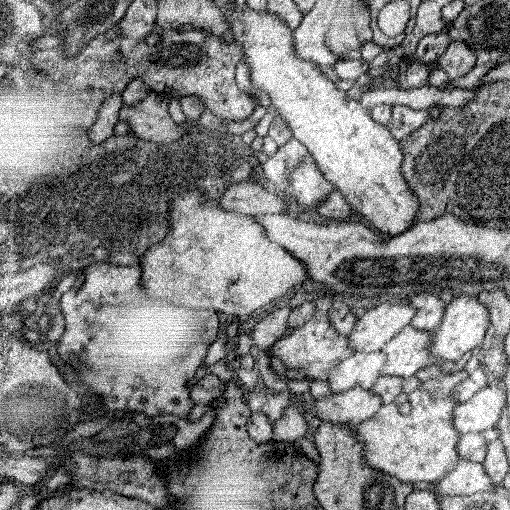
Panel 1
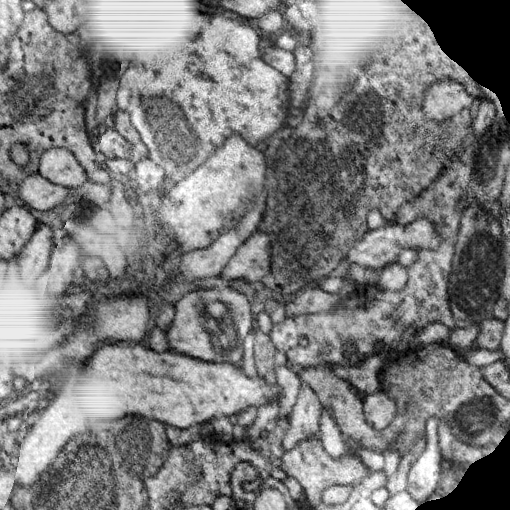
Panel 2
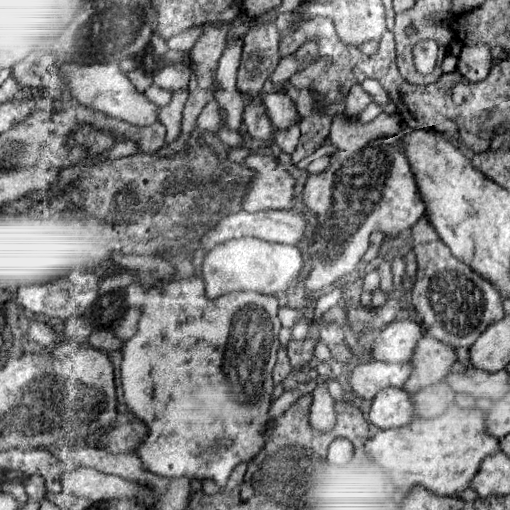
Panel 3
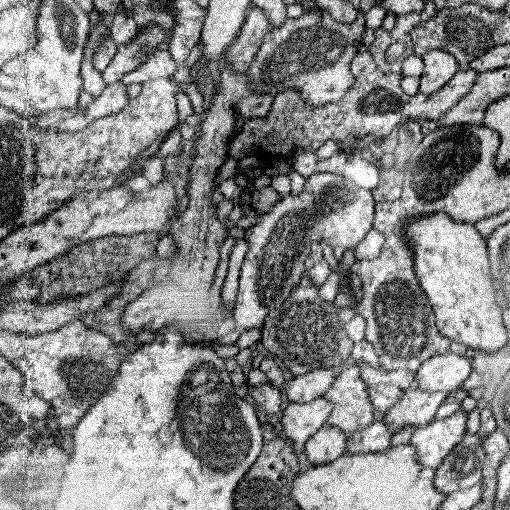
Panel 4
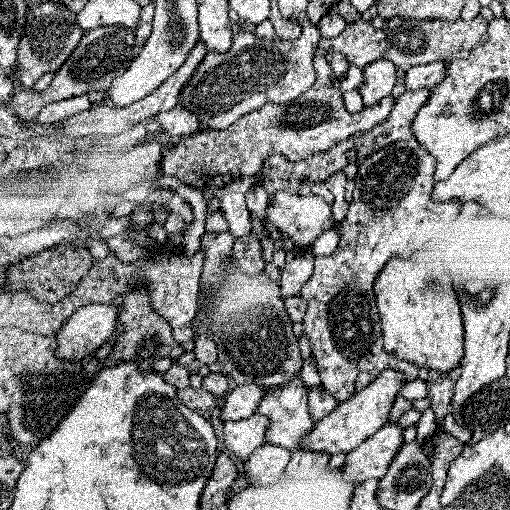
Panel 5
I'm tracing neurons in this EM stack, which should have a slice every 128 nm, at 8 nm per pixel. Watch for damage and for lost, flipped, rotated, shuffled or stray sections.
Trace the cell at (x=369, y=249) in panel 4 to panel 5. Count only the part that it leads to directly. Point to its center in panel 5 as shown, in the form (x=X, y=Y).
(x=327, y=245)

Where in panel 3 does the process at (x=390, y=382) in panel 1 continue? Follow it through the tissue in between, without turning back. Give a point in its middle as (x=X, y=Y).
(x=431, y=402)

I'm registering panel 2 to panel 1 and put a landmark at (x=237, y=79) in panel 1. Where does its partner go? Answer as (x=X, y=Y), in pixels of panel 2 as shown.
(x=331, y=351)

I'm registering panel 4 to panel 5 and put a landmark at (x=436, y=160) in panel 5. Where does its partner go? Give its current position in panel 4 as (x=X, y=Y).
(x=487, y=153)

